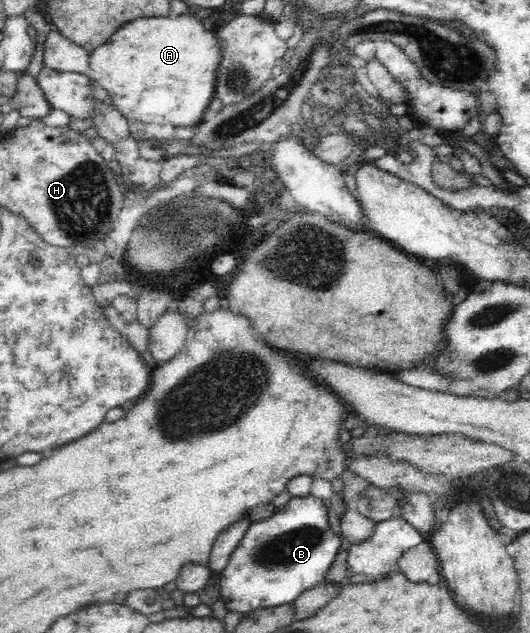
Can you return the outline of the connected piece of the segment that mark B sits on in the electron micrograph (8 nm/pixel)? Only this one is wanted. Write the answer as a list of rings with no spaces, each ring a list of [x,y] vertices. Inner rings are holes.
[[[313,496],[292,497],[285,508],[249,525],[233,550],[217,583],[228,611],[247,616],[252,610],[294,602],[315,584],[324,581],[327,570],[341,550],[341,536],[329,526],[327,502]]]

